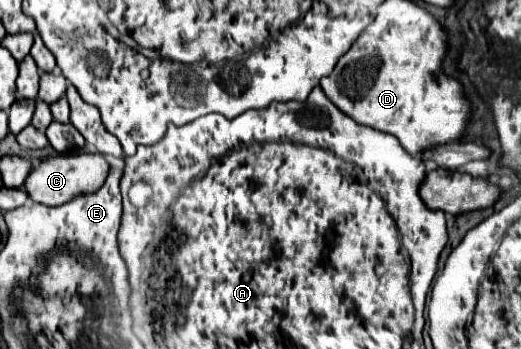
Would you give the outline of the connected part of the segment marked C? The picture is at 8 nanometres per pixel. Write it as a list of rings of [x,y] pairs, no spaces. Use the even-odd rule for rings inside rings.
[[[83,153],[83,155],[49,155],[49,157],[41,157],[39,165],[35,165],[29,171],[23,187],[29,195],[29,199],[33,199],[37,203],[63,205],[79,193],[97,191],[103,185],[107,171],[109,171],[109,163],[101,155],[87,155],[87,153]]]

